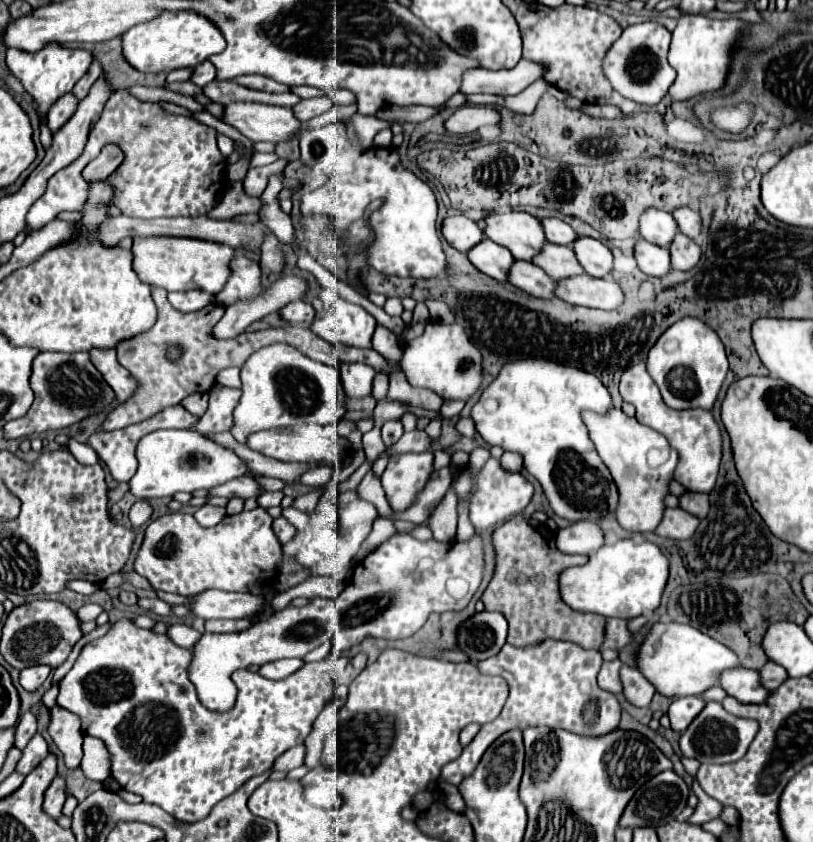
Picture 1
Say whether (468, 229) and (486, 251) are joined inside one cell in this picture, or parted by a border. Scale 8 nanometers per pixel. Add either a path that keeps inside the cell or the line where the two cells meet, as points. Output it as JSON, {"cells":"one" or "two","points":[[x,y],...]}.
{"cells":"two","points":[[467,253],[469,253],[469,250],[471,250],[471,248],[478,246],[486,237]]}

